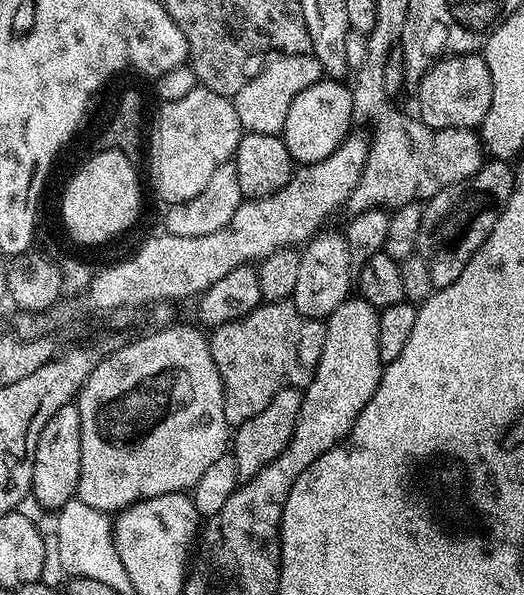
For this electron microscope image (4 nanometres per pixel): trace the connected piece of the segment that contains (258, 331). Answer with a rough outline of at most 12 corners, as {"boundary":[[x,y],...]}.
{"boundary":[[261,302],[211,328],[229,428],[304,389],[321,320]]}

